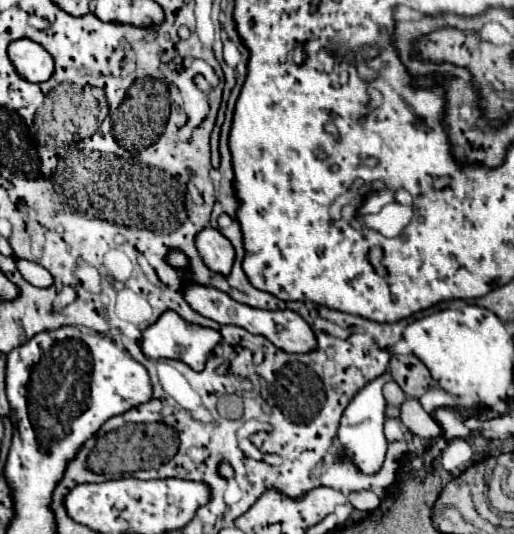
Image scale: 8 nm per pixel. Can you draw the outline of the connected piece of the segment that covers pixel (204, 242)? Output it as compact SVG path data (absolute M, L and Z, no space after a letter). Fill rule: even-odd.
M204 228L196 236L196 248L200 252L200 258L212 272L228 276L234 264L234 248L226 236L222 236L218 230Z

